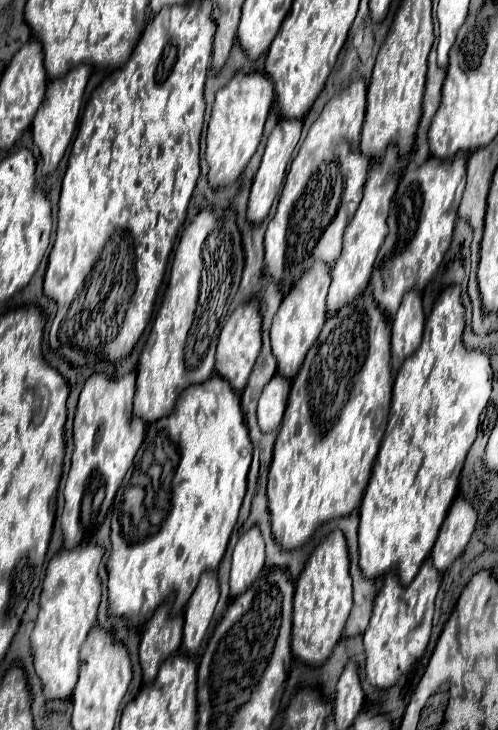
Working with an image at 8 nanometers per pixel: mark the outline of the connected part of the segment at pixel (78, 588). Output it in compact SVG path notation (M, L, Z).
M84 542L84 546L76 546L76 550L60 550L48 564L40 596L40 612L30 636L34 668L42 680L46 700L70 698L78 682L80 648L96 624L96 612L102 598L102 584L98 578L102 556L102 546L96 542Z

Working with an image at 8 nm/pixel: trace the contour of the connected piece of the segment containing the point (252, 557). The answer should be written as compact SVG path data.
M258 526L244 532L234 548L230 572L230 596L236 598L246 592L264 568L266 544Z

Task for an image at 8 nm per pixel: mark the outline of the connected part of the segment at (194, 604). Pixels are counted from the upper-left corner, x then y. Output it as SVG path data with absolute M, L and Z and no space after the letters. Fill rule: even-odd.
M204 572L190 602L188 602L188 606L186 606L184 640L182 640L184 652L194 654L200 648L204 634L210 626L218 596L220 596L220 588L218 588L216 572Z

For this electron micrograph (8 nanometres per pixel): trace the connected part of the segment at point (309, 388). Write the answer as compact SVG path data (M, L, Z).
M368 288L360 298L356 298L356 302L340 308L332 318L328 318L316 346L312 346L300 374L292 382L288 408L274 446L274 458L268 474L272 534L284 550L300 548L314 536L320 524L348 516L360 506L380 440L386 430L392 384L390 322L376 306Z

